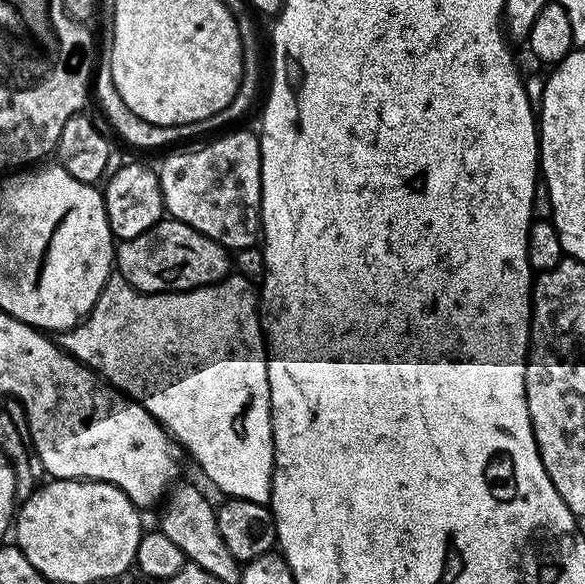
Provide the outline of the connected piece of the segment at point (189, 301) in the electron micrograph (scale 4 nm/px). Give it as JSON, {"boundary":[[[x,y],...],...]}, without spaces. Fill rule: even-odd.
{"boundary":[[[115,272],[107,279],[101,296],[97,296],[97,304],[93,304],[87,317],[72,330],[62,331],[58,335],[57,341],[68,354],[72,354],[78,362],[84,362],[104,382],[111,383],[116,390],[132,398],[134,402],[141,403],[145,412],[149,412],[155,417],[186,453],[188,450],[195,457],[196,464],[203,466],[204,476],[223,493],[223,496],[253,500],[264,504],[270,503],[271,474],[275,471],[275,437],[271,431],[273,407],[269,392],[269,376],[267,375],[268,355],[265,353],[261,298],[257,293],[256,283],[239,273],[232,272],[220,282],[214,282],[211,286],[199,286],[196,290],[177,290],[166,294],[142,294],[140,290],[134,290],[118,272]]]}

